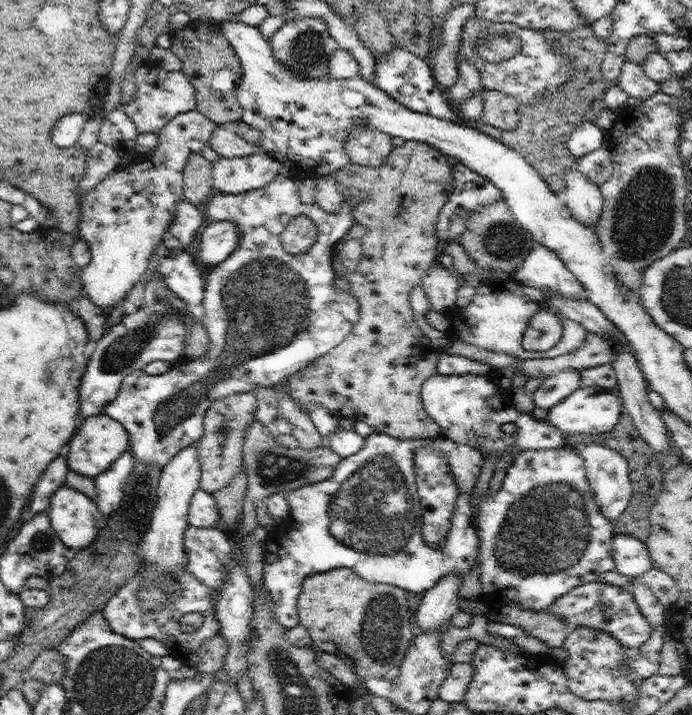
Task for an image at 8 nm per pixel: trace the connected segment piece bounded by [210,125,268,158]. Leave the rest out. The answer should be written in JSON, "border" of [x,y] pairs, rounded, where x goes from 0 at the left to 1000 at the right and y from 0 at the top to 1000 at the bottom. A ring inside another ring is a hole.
{"border":[[[315,175],[315,179],[303,190],[303,206],[306,206],[318,220],[324,221],[350,221],[367,214],[387,215],[379,204],[367,204],[347,193],[340,183]]]}

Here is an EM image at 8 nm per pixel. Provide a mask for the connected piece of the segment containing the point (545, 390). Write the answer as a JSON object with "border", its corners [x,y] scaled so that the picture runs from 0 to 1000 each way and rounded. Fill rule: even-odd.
{"border":[[[821,515],[792,526],[785,537],[770,548],[772,569],[798,572],[803,565],[814,562],[827,548],[837,544],[841,536],[841,517]]]}

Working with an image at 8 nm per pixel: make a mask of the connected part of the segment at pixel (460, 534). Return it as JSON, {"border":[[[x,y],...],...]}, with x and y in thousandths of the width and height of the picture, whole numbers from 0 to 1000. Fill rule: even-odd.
{"border":[[[538,606],[527,611],[523,629],[514,635],[496,641],[480,666],[467,674],[438,680],[436,683],[412,690],[419,708],[419,724],[410,726],[402,736],[415,750],[392,750],[387,747],[379,764],[382,776],[380,820],[390,827],[393,835],[393,855],[396,864],[412,880],[425,878],[432,873],[429,842],[436,828],[435,818],[442,807],[465,800],[477,800],[486,794],[506,794],[520,808],[540,815],[555,815],[574,820],[604,831],[614,829],[633,811],[653,803],[675,806],[691,779],[692,757],[688,737],[684,734],[684,710],[679,709],[681,691],[694,664],[698,635],[682,622],[656,618],[645,611],[630,614],[581,615],[561,607]],[[610,622],[633,625],[659,667],[662,676],[662,699],[653,716],[649,747],[645,762],[639,766],[616,764],[608,752],[610,719],[604,699],[601,680],[601,660],[598,660],[598,631]]]}

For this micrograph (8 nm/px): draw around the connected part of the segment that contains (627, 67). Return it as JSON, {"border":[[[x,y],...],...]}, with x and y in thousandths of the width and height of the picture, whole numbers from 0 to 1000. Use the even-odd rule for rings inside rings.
{"border":[[[902,83],[892,119],[913,137],[934,140],[954,126],[954,116],[931,103],[928,91]]]}

